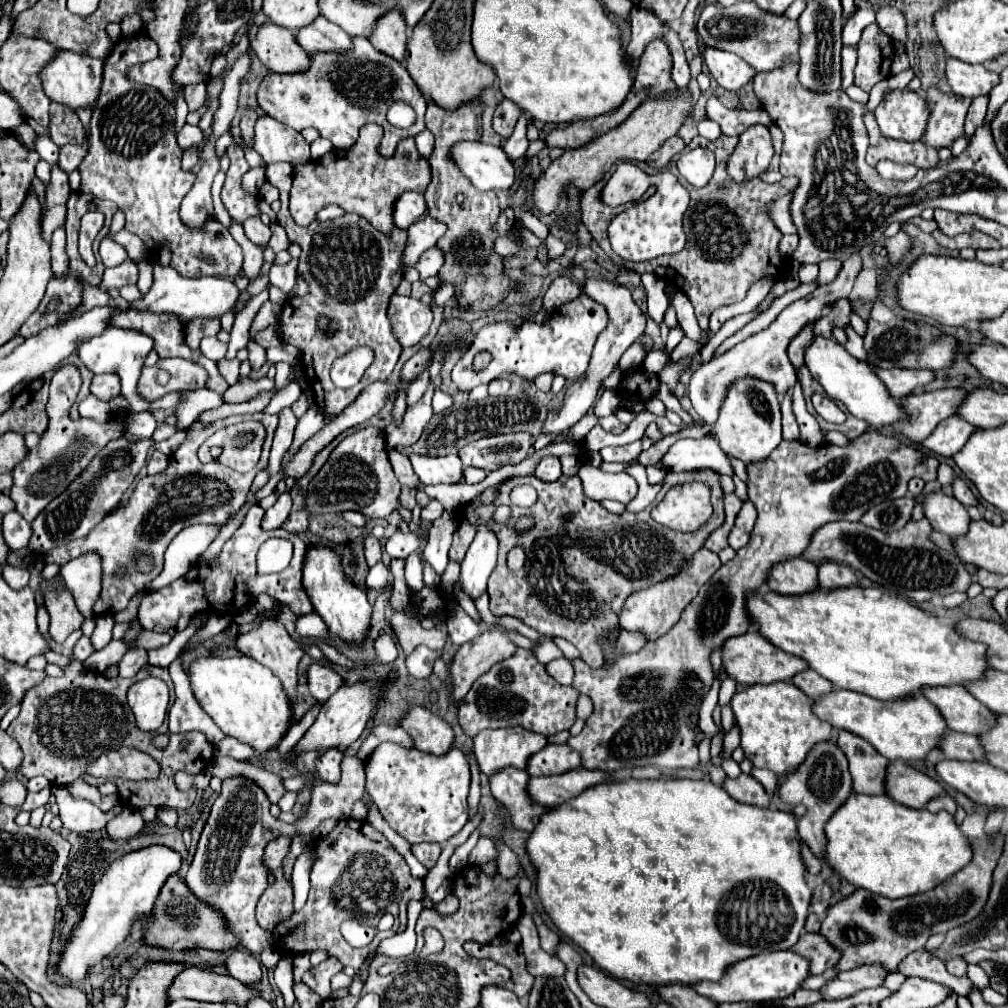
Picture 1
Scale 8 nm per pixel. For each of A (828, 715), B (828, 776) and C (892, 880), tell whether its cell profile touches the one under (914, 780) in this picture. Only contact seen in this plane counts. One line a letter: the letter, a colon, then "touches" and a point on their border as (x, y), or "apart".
A: touches (899, 759)
B: apart
C: touches (902, 804)

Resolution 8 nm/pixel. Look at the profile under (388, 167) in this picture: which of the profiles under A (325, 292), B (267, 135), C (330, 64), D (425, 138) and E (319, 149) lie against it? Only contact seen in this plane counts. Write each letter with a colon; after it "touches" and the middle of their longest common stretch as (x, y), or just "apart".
A: touches (288, 204)
B: touches (302, 163)
C: touches (380, 140)
D: touches (417, 149)
E: touches (323, 155)

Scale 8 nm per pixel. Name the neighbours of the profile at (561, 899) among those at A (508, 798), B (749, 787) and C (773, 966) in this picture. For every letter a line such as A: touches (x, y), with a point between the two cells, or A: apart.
A: touches (539, 820)
B: touches (742, 802)
C: touches (738, 962)

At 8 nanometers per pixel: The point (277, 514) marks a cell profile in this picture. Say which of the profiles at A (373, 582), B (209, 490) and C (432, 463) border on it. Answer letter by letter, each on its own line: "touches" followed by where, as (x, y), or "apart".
A: apart
B: apart
C: apart

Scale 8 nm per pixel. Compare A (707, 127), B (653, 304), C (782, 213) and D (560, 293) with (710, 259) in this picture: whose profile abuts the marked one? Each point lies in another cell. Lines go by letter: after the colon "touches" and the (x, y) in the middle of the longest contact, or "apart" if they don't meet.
A: touches (713, 139)
B: touches (663, 277)
C: touches (772, 218)
D: apart

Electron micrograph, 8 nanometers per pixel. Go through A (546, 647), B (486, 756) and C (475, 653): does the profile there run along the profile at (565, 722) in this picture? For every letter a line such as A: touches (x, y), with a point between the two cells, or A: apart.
A: touches (536, 658)
B: touches (511, 726)
C: touches (486, 672)

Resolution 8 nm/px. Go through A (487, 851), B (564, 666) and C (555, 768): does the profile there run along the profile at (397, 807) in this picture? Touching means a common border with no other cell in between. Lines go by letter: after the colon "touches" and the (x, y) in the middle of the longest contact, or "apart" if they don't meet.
A: apart
B: apart
C: apart

